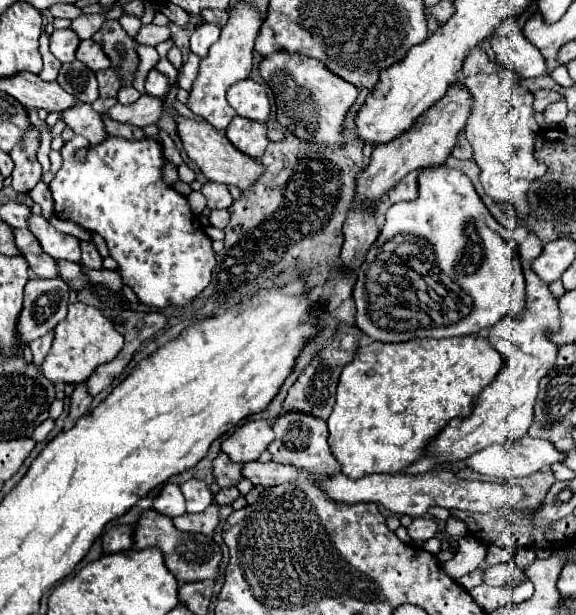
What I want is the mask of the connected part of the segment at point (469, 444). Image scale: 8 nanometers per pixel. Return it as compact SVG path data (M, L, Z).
M528 232L526 242L520 244L520 258L526 276L526 312L524 316L516 316L516 320L500 320L500 324L490 330L488 340L502 354L504 366L498 372L496 380L480 392L480 400L474 404L470 416L448 422L448 426L434 440L428 442L426 454L434 456L438 464L464 460L494 442L522 438L532 424L538 382L554 366L558 352L558 348L548 338L548 330L556 330L556 326L560 324L556 298L550 294L548 284L538 280L538 276L530 268L530 262L540 256L542 248L542 240L536 238L536 234L532 236L532 232Z

